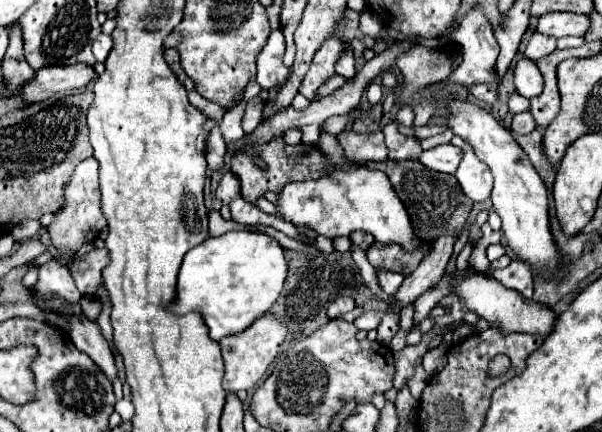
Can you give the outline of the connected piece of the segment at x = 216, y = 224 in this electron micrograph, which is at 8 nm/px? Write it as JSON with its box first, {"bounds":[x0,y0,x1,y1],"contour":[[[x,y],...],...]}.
{"bounds":[209,212,257,236],"contour":[[[209,212],[209,236],[221,236],[229,230],[257,230],[253,226],[243,226],[243,224],[237,224],[235,220],[223,220],[219,212]]]}

